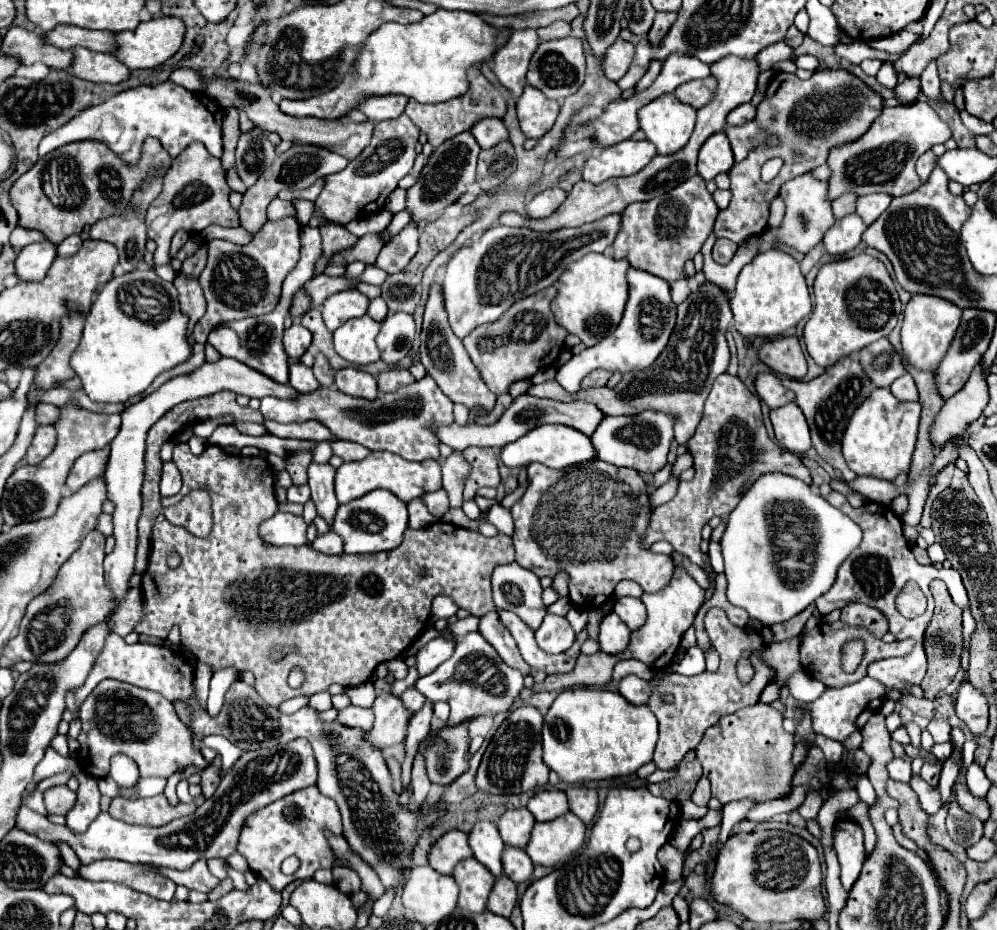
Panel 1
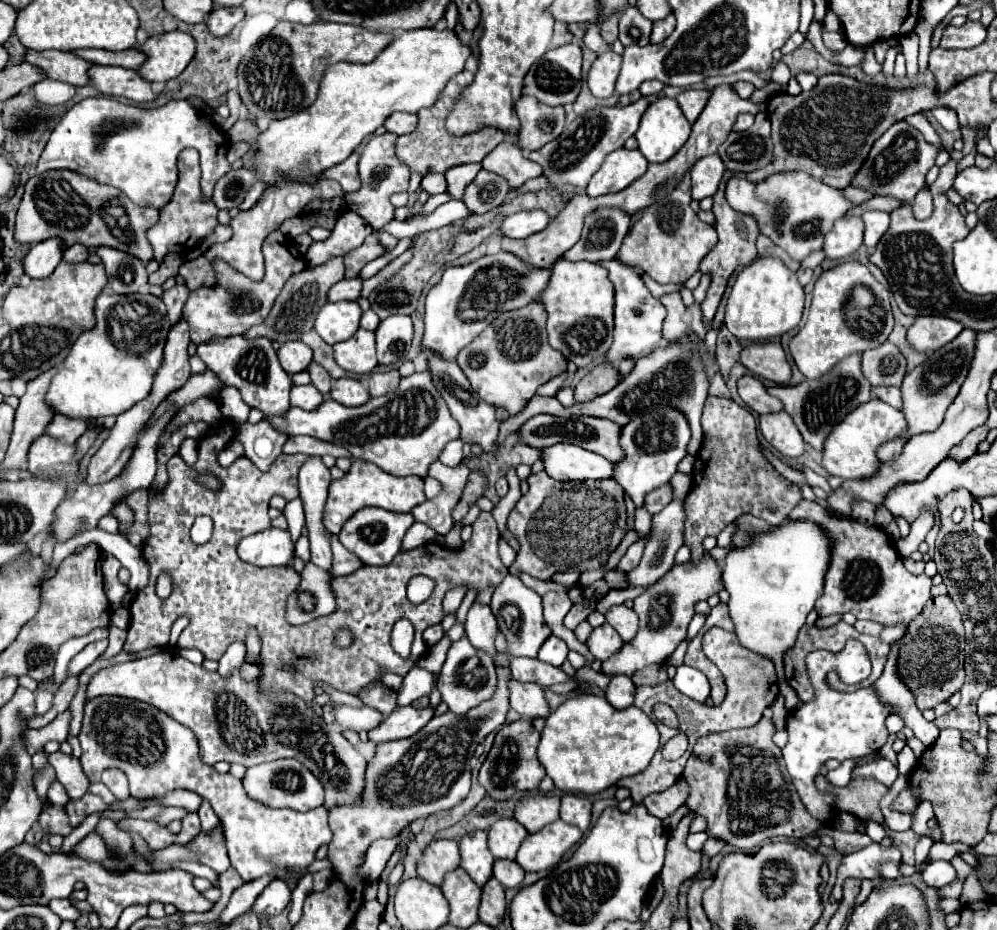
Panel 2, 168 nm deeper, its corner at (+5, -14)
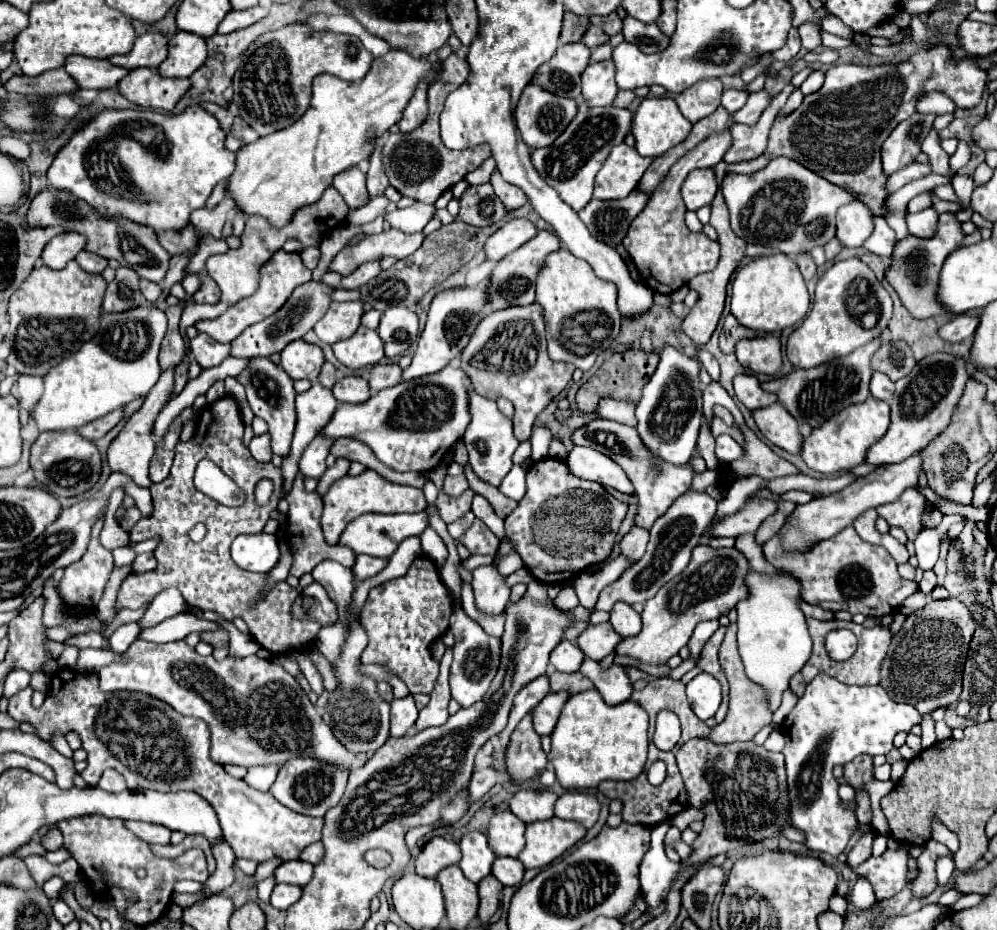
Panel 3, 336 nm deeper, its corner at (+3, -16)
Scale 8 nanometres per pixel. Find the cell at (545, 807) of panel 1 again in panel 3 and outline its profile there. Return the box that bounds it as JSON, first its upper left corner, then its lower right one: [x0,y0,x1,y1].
[510,790,558,822]

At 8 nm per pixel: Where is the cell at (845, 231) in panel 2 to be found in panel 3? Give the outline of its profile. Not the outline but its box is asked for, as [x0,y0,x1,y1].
[836,200,874,248]

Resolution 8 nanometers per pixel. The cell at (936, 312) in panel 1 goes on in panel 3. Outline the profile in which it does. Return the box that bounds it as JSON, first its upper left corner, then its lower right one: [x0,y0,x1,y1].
[938,314,980,342]

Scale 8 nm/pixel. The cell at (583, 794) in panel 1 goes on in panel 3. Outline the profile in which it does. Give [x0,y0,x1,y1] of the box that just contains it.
[554,790,600,828]

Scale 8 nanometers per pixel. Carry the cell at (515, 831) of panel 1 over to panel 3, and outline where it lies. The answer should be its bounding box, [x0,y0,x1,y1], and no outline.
[488,810,526,858]

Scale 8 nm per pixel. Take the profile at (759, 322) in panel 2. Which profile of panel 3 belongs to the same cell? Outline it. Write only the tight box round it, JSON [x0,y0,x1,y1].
[732,254,810,334]

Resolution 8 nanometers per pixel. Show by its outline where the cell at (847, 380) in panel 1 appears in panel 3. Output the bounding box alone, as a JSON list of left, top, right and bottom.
[762,332,884,428]

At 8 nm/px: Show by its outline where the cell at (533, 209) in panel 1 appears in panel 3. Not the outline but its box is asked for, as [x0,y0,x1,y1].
[484,218,538,262]

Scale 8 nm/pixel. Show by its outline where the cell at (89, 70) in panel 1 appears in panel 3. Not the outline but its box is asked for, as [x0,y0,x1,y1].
[118,68,190,112]

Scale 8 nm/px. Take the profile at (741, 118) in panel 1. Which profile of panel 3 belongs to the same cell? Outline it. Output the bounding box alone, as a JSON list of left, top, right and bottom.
[732,90,772,126]

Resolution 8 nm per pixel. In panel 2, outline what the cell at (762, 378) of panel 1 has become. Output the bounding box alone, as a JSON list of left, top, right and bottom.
[738,376,784,414]

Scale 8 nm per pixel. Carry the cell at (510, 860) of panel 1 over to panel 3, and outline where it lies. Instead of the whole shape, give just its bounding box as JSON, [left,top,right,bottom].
[492,858,524,886]

